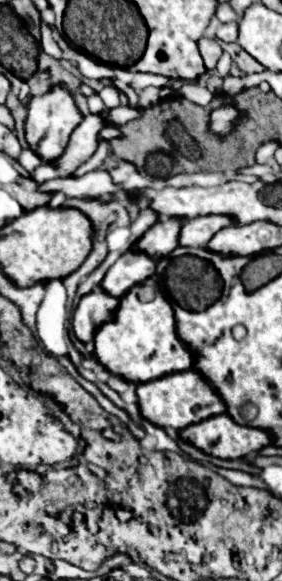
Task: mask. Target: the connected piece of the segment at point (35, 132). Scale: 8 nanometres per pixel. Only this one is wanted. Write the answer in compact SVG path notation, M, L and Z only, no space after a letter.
M56 86L50 94L32 96L28 104L28 118L26 118L26 140L34 152L38 152L44 160L56 160L72 134L72 130L82 122L82 114L78 112L72 96L62 88Z

